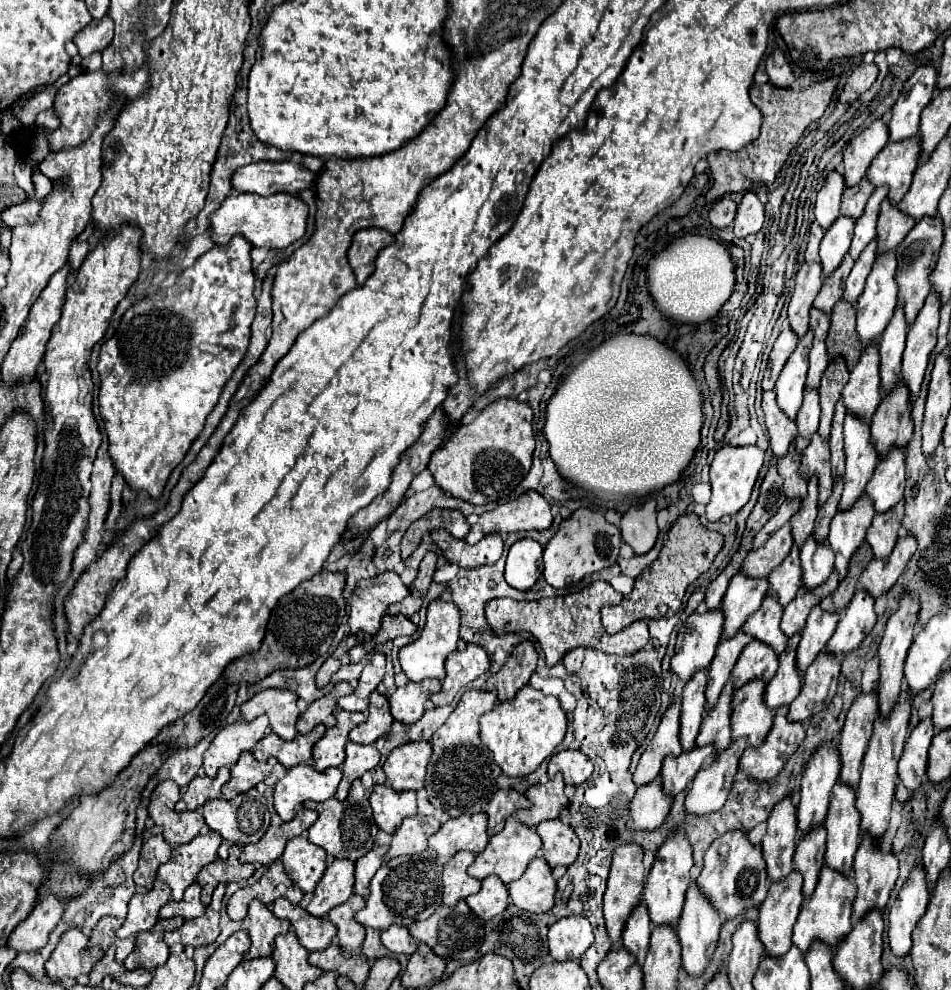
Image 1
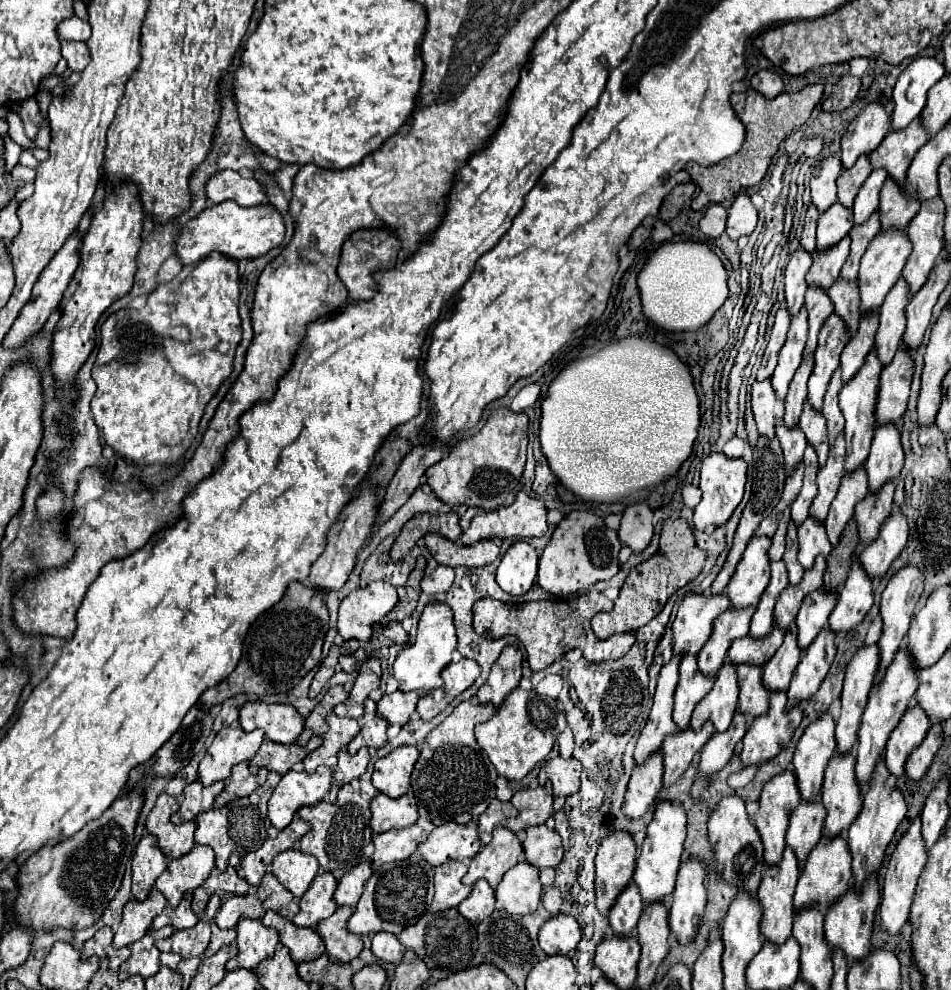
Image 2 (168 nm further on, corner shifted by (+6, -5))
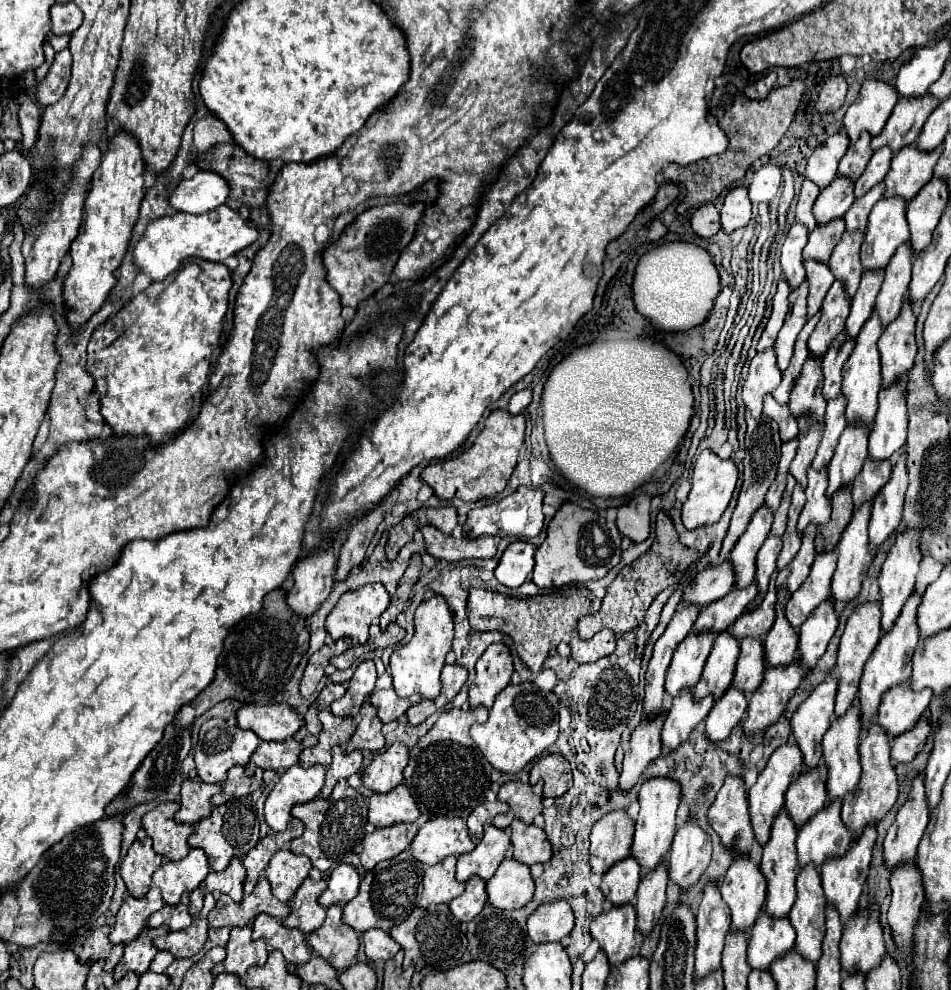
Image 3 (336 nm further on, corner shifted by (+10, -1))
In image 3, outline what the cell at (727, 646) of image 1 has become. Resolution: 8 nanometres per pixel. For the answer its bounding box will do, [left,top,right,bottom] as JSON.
[695,585,757,635]

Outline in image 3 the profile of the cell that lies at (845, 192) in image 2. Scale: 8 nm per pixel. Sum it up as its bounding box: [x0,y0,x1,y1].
[839,133,873,181]

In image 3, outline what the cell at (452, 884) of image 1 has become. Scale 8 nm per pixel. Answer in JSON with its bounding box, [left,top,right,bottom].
[419,857,465,907]

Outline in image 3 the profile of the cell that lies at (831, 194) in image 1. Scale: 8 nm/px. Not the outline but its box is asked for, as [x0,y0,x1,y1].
[805,133,849,189]

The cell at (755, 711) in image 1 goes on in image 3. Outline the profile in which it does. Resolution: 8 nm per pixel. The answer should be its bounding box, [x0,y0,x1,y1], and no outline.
[733,639,765,695]

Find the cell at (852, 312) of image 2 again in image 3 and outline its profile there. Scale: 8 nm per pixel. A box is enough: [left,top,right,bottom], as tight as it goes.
[829,233,863,299]

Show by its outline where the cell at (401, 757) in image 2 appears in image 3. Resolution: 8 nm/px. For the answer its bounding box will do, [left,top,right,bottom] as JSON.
[361,743,409,793]

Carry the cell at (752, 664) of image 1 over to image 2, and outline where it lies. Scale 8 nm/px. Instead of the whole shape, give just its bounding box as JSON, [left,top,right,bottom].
[727,621,785,665]

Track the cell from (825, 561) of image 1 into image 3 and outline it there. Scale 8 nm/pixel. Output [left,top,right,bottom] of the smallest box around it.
[799,469,831,537]

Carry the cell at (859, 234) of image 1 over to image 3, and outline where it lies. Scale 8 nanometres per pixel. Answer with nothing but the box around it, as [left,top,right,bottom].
[855,147,893,199]

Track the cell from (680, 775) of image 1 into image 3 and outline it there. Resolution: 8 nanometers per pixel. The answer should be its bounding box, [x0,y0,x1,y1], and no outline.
[661,691,713,753]

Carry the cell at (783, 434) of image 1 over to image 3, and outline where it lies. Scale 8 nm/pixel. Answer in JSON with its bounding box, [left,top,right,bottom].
[741,349,781,419]

